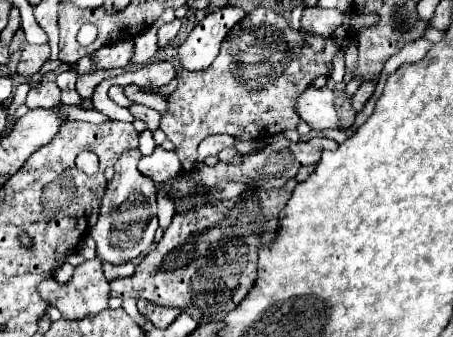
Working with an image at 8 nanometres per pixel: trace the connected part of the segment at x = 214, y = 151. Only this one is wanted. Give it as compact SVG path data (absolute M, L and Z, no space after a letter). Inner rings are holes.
M216 134L206 137L198 146L198 159L190 171L185 171L183 176L185 178L190 178L198 170L199 165L203 163L204 158L209 155L218 155L221 149L226 147L232 147L240 142L238 139L226 135L226 134Z

